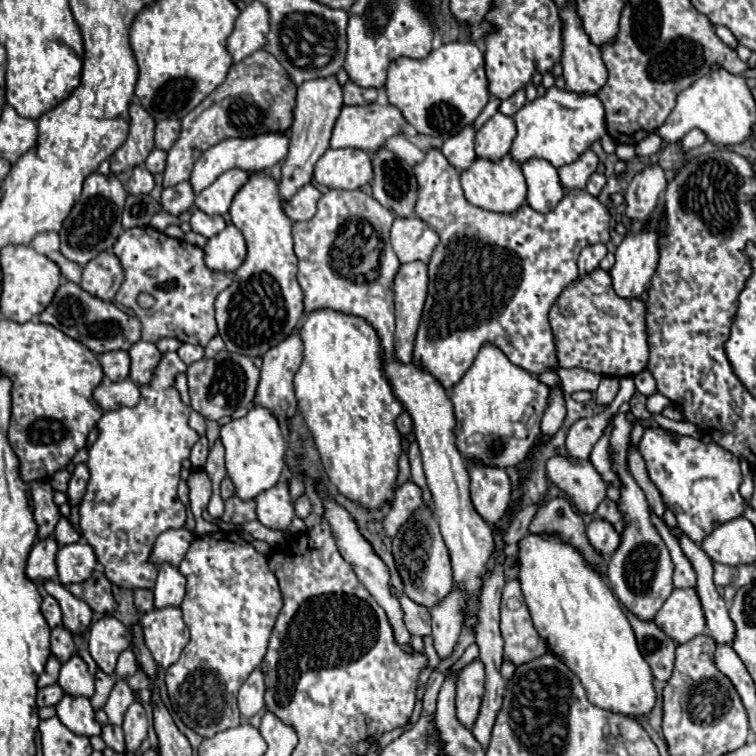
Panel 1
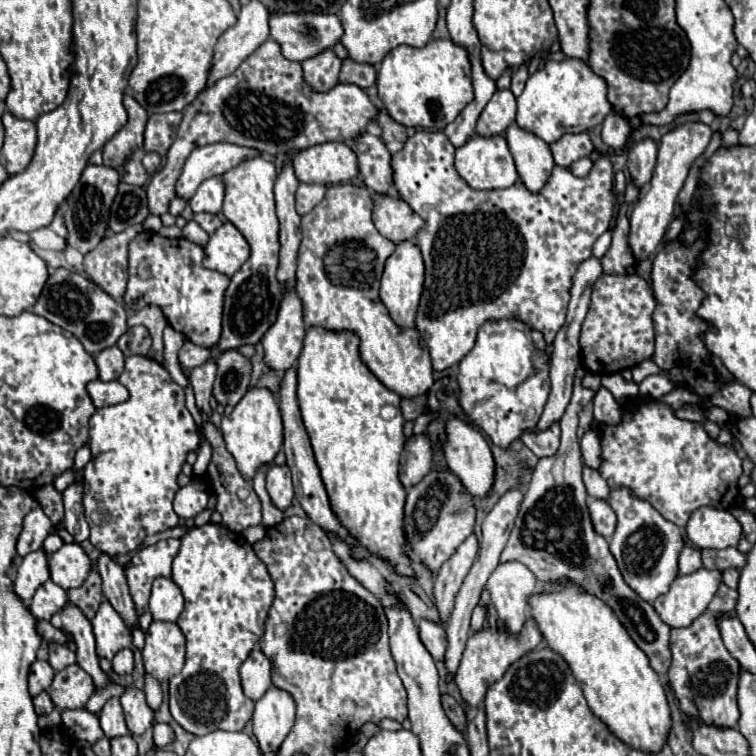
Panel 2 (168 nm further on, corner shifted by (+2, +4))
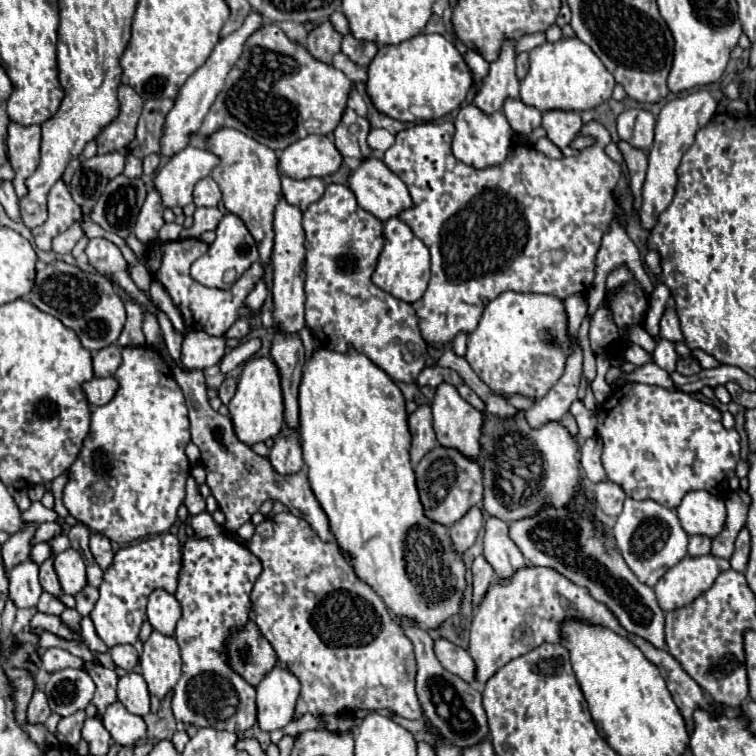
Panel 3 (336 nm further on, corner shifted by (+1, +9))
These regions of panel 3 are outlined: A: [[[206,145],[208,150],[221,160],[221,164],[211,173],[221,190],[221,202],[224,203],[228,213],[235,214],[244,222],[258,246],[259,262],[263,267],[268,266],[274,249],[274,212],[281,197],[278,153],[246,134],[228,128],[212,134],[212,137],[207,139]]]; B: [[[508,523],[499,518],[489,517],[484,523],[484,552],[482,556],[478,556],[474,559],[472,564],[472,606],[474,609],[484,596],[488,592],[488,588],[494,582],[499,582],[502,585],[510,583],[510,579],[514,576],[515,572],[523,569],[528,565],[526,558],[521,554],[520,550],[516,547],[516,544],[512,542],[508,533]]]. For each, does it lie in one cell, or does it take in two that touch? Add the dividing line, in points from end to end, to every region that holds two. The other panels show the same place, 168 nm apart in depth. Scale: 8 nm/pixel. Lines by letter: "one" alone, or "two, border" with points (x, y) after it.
A: one
B: two, border (483, 555), (482, 557), (492, 568), (497, 580)

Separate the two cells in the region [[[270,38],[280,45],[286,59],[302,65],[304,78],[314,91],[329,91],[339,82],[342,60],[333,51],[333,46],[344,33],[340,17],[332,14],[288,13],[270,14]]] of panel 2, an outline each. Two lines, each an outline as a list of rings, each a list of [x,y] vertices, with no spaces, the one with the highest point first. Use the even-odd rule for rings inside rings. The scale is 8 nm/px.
[[[288,13],[270,14],[270,38],[280,45],[286,59],[299,62],[314,58],[321,51],[333,48],[344,33],[340,17],[332,14]]]
[[[333,48],[301,62],[304,78],[314,91],[329,91],[339,82],[342,60]]]

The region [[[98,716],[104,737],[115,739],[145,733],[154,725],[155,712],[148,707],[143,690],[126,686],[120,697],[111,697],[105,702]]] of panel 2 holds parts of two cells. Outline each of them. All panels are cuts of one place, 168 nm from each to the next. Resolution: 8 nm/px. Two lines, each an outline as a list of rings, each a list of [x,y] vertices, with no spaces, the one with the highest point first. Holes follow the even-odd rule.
[[[126,686],[123,694],[120,695],[120,703],[127,728],[132,736],[141,735],[152,728],[155,712],[148,707],[143,690]]]
[[[111,697],[111,699],[108,699],[98,716],[100,727],[103,728],[104,737],[107,739],[115,739],[115,737],[131,734],[124,719],[120,697]]]

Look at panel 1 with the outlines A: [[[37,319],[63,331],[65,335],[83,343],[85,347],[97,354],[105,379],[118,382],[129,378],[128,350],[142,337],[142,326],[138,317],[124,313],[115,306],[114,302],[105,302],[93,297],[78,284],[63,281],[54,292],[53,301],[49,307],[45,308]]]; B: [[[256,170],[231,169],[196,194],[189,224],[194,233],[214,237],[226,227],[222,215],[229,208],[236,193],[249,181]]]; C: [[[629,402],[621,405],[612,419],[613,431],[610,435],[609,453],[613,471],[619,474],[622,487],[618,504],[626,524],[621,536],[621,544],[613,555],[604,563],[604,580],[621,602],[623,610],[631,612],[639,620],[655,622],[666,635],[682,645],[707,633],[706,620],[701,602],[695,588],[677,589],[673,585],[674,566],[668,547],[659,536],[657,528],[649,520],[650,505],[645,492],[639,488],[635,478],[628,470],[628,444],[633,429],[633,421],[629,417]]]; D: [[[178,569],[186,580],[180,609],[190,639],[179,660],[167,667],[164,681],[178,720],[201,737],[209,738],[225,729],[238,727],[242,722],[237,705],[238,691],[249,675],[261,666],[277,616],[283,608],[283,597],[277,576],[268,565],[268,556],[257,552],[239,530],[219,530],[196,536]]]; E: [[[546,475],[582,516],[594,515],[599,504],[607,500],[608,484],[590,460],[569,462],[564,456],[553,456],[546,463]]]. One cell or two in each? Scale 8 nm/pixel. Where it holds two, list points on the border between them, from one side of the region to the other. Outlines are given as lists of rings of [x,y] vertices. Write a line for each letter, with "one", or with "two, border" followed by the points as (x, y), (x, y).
A: two, border (127, 351), (116, 349), (97, 354)
B: two, border (194, 207), (200, 208), (208, 214), (221, 215)
C: two, border (674, 588), (654, 615), (654, 621)
D: one
E: one

